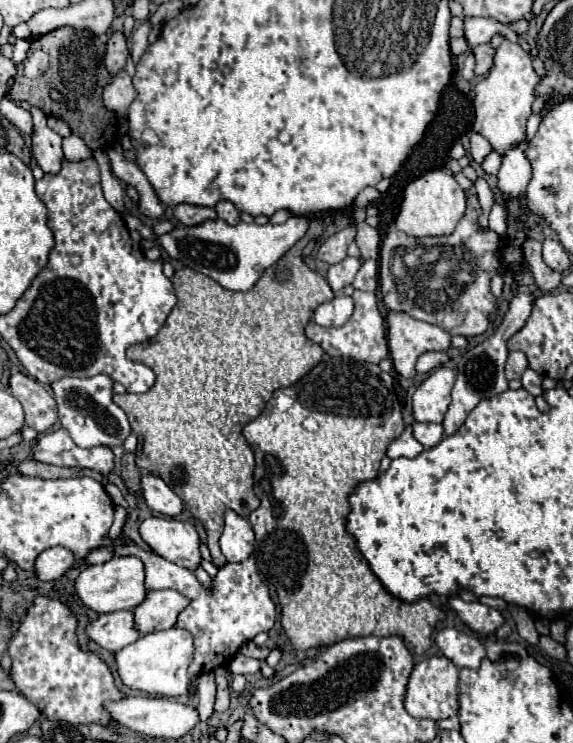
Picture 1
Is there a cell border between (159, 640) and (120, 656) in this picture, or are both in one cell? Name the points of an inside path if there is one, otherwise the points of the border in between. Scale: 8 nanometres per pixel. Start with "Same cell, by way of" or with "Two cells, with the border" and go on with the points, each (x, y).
Same cell, by way of (139, 656)

